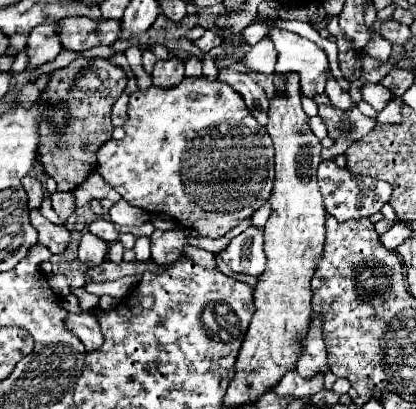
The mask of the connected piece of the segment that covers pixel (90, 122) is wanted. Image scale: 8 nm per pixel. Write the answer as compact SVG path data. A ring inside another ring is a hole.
M81 56L75 62L71 62L67 68L55 70L51 74L51 82L43 90L41 98L49 98L49 102L57 102L57 98L63 98L63 102L69 106L69 112L71 112L69 130L61 138L61 142L57 142L57 146L53 146L49 138L41 142L39 158L45 172L57 182L57 190L71 192L91 172L95 172L95 166L97 166L95 152L103 142L111 140L111 134L113 134L111 108L117 102L117 98L123 94L123 90L127 88L127 82L129 82L127 72L105 58L91 60ZM75 66L83 66L83 68L73 70Z

